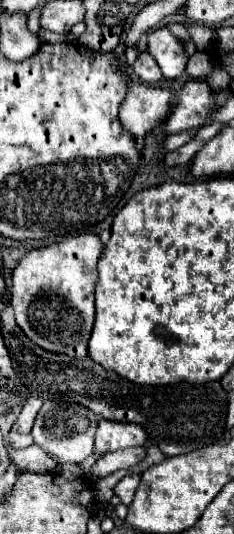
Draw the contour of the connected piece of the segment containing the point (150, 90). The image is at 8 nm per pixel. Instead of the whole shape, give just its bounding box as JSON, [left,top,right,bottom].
[120,81,174,139]

